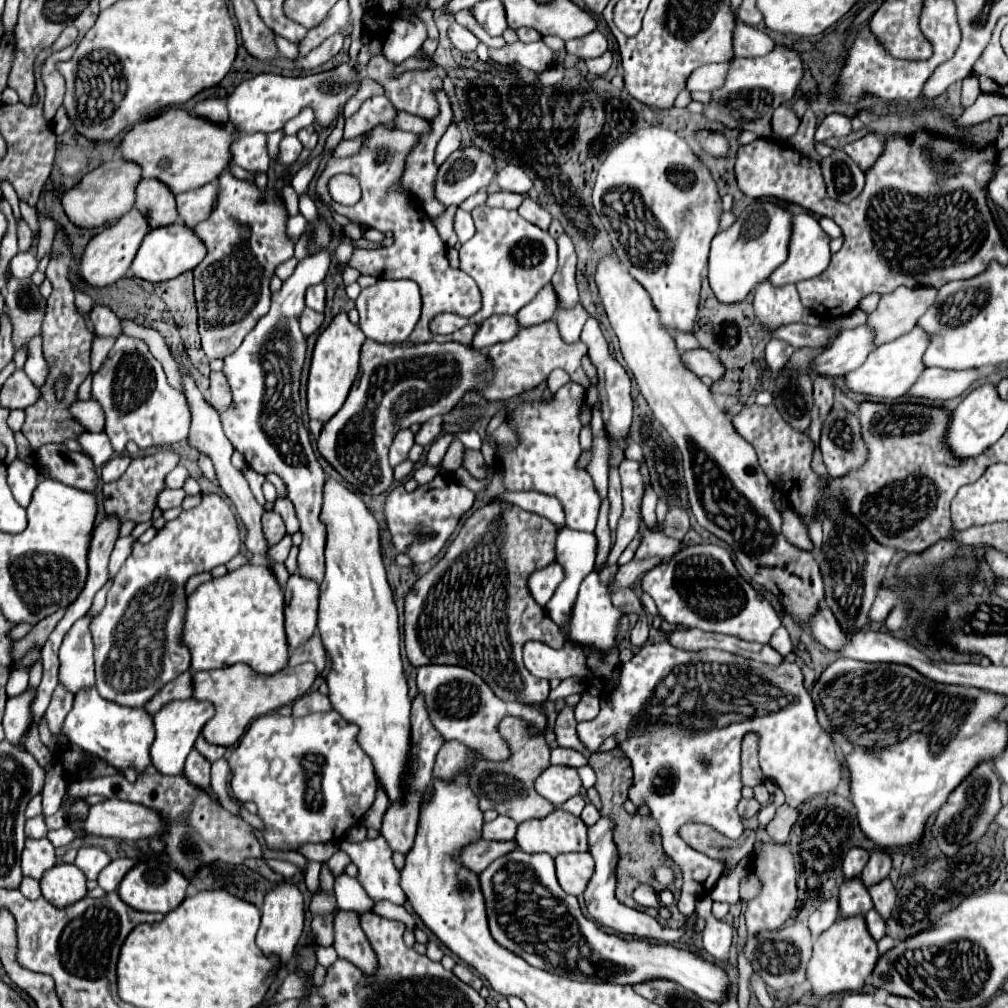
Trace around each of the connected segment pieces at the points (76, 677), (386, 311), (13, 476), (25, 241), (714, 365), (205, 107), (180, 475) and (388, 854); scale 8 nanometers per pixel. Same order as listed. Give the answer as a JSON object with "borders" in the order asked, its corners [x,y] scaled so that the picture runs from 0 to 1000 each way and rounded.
{"borders":[[[[89,612],[77,614],[71,624],[65,628],[60,642],[60,680],[75,689],[81,684],[93,682],[93,652],[91,652],[91,630],[89,630]]],[[[375,277],[373,283],[359,287],[359,291],[353,297],[353,307],[357,311],[355,324],[365,336],[375,340],[401,340],[417,316],[419,299],[415,283],[411,279]]],[[[16,453],[8,461],[8,483],[12,485],[14,495],[22,503],[28,503],[32,487],[34,487],[36,481],[38,481],[38,467],[36,467],[36,463]]],[[[26,219],[18,221],[18,245],[20,249],[30,249],[34,243],[34,235],[30,231],[30,225],[26,223]]],[[[685,346],[685,348],[679,348],[677,350],[677,360],[687,370],[690,370],[692,374],[702,372],[706,378],[712,378],[718,372],[716,360],[706,350],[702,350],[700,346]]],[[[202,98],[196,100],[192,106],[194,114],[204,116],[214,122],[226,122],[226,112],[224,112],[224,100],[222,98]]],[[[177,461],[171,469],[165,471],[165,483],[167,485],[177,485],[177,483],[181,483],[181,479],[183,479],[185,473],[187,473],[187,467],[181,461]]],[[[379,828],[359,836],[341,834],[337,842],[341,842],[355,860],[355,874],[371,894],[387,892],[393,898],[401,898],[403,888],[397,880],[397,864],[391,860],[389,842]]]]}

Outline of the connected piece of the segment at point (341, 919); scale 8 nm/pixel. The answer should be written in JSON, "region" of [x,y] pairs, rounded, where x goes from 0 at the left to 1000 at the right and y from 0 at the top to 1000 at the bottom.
{"region":[[[335,902],[331,906],[331,938],[335,949],[341,949],[355,957],[361,965],[373,961],[373,949],[363,934],[363,928],[357,920],[357,908],[353,904]]]}

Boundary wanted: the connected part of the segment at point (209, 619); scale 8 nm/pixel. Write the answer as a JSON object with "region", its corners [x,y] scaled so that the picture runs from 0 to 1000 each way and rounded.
{"region":[[[244,559],[234,566],[226,566],[216,574],[200,578],[188,592],[181,636],[190,648],[190,666],[220,664],[232,658],[246,658],[252,666],[270,670],[286,660],[286,634],[282,626],[282,586],[272,572],[268,561]]]}

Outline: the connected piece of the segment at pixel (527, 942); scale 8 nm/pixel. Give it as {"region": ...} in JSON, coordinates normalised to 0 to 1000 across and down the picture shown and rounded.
{"region":[[[516,842],[494,850],[474,866],[482,894],[484,920],[492,936],[510,943],[528,959],[550,963],[569,973],[631,977],[647,971],[661,971],[677,977],[696,991],[720,995],[726,983],[722,965],[694,945],[663,936],[643,936],[633,930],[599,926],[587,912],[579,910],[575,896],[554,878],[550,852],[543,846],[524,847]]]}

